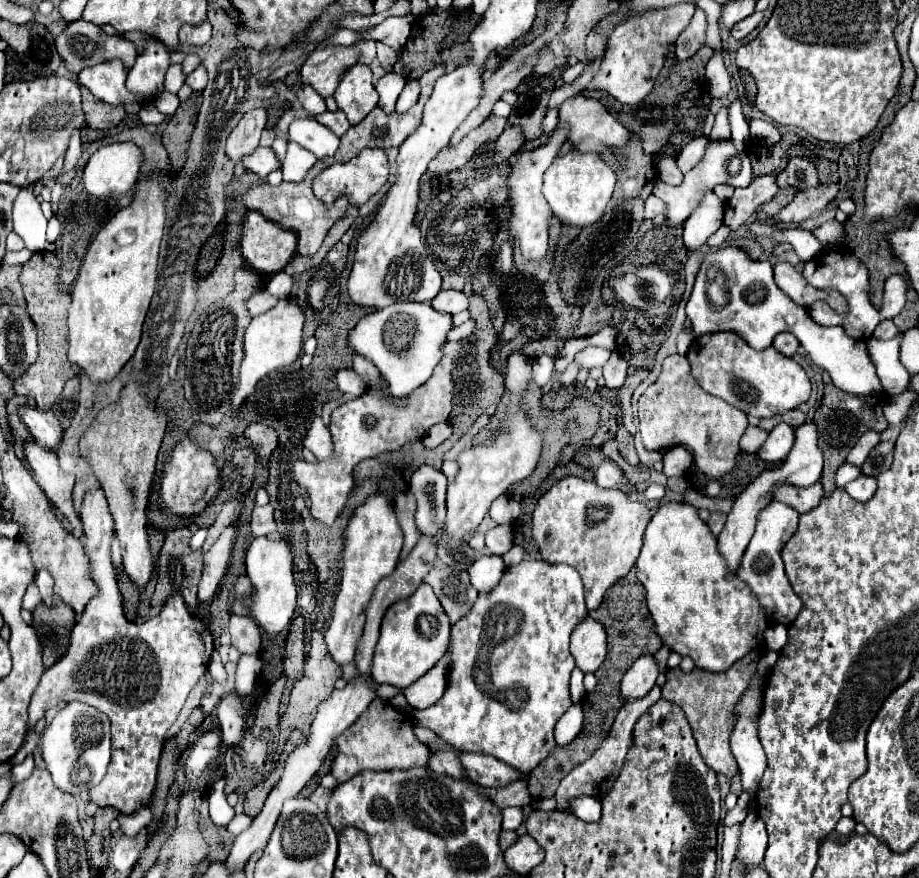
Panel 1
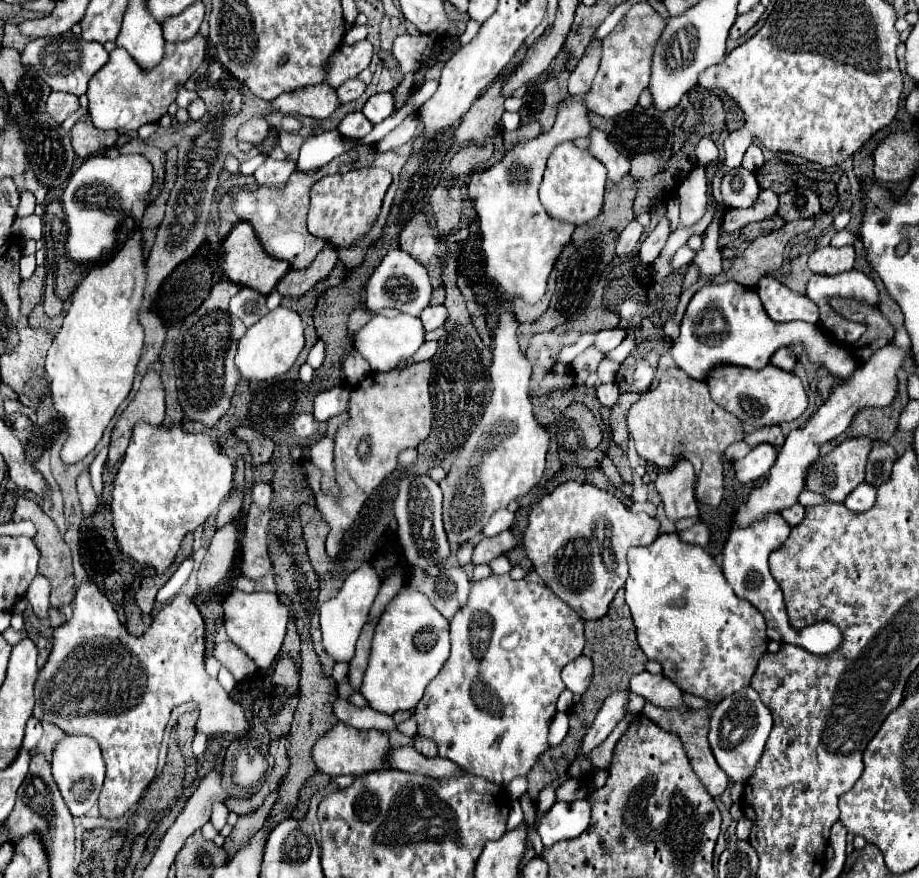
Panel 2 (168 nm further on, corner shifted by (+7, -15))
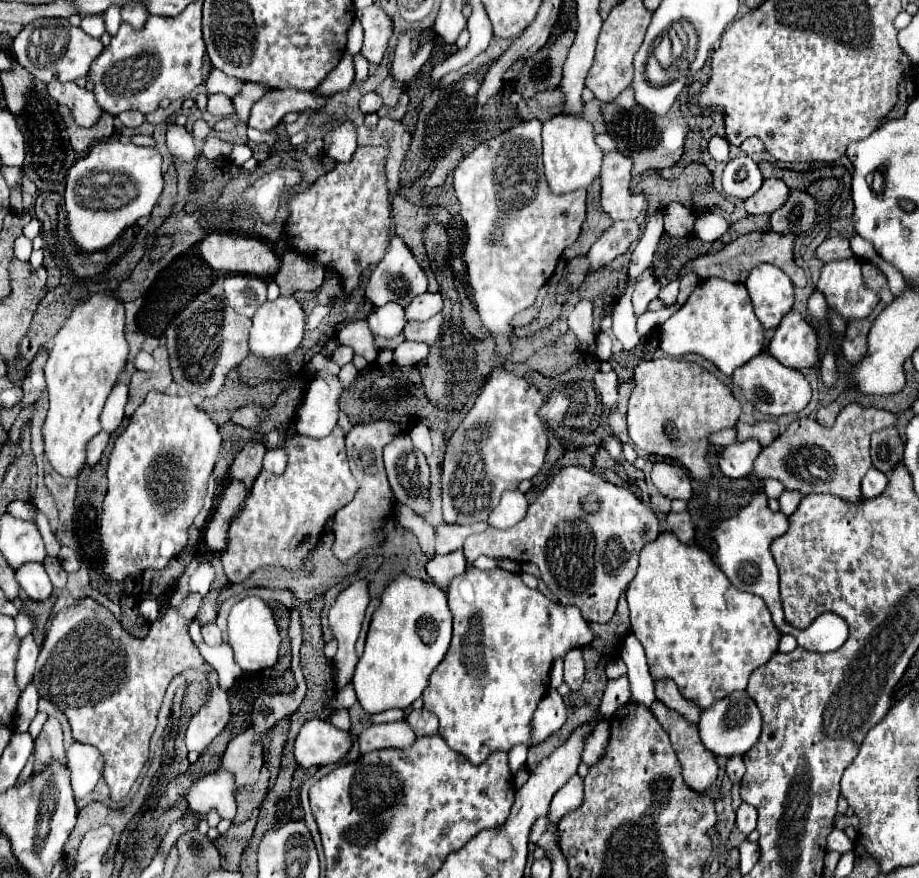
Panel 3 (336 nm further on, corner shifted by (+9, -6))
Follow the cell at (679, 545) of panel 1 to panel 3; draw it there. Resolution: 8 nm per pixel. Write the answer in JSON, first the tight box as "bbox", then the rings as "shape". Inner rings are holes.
{"bbox":[625,532,781,710],"shape":[[[661,532],[655,542],[643,546],[637,574],[625,594],[631,612],[631,632],[645,648],[653,680],[671,678],[683,698],[693,700],[701,710],[735,690],[745,690],[751,670],[763,666],[777,652],[781,632],[775,628],[763,600],[731,586],[729,578],[703,548],[683,544],[671,532]]]}

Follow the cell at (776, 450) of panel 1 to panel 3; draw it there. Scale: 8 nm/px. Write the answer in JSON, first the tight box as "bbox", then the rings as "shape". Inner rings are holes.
{"bbox":[721,440,761,478],"shape":[[[755,440],[735,442],[721,452],[721,472],[729,478],[743,478],[751,474],[753,462],[761,452],[761,444]]]}

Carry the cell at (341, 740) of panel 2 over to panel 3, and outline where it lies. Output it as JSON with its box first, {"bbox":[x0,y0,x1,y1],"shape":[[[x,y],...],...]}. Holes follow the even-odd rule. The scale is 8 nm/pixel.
{"bbox":[295,720,353,768],"shape":[[[309,720],[295,738],[295,760],[303,768],[337,764],[349,754],[353,736],[335,728],[331,722]]]}

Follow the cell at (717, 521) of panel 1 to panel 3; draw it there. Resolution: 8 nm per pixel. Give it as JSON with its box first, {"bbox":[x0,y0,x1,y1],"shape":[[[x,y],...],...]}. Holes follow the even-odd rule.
{"bbox":[667,512,695,542],"shape":[[[669,512],[667,516],[667,524],[669,524],[669,530],[681,540],[681,542],[691,542],[695,538],[695,526],[691,522],[691,516],[689,512]]]}

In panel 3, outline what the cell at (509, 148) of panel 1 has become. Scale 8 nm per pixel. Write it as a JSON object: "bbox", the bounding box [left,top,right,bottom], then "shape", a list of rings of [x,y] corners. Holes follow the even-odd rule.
{"bbox":[517,88,563,120],"shape":[[[559,88],[549,90],[549,92],[539,92],[535,94],[531,100],[521,100],[517,104],[519,110],[519,118],[521,120],[533,120],[533,118],[551,118],[551,114],[557,114],[557,110],[561,108],[563,102],[563,94]]]}

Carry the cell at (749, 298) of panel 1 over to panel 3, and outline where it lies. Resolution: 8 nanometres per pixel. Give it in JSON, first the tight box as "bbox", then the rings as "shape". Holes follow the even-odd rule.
{"bbox":[659,278,765,376],"shape":[[[721,278],[701,280],[689,300],[667,322],[661,324],[659,348],[663,348],[663,352],[675,358],[697,354],[715,364],[725,376],[731,376],[735,368],[755,358],[763,346],[765,330],[763,324],[755,318],[745,284],[733,284]]]}

